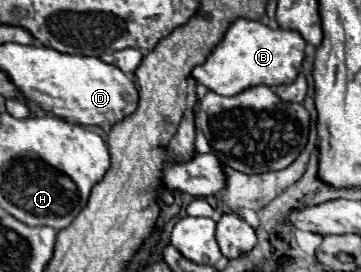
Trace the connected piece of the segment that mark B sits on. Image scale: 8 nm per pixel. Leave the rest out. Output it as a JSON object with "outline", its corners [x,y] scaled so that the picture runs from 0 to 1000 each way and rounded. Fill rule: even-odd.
{"outline":[[[659,66],[565,235],[532,257],[532,287],[609,353],[654,353],[698,316],[770,316],[803,309],[831,257],[842,221],[848,154],[825,118],[809,110],[753,110],[748,96],[681,66]]]}

